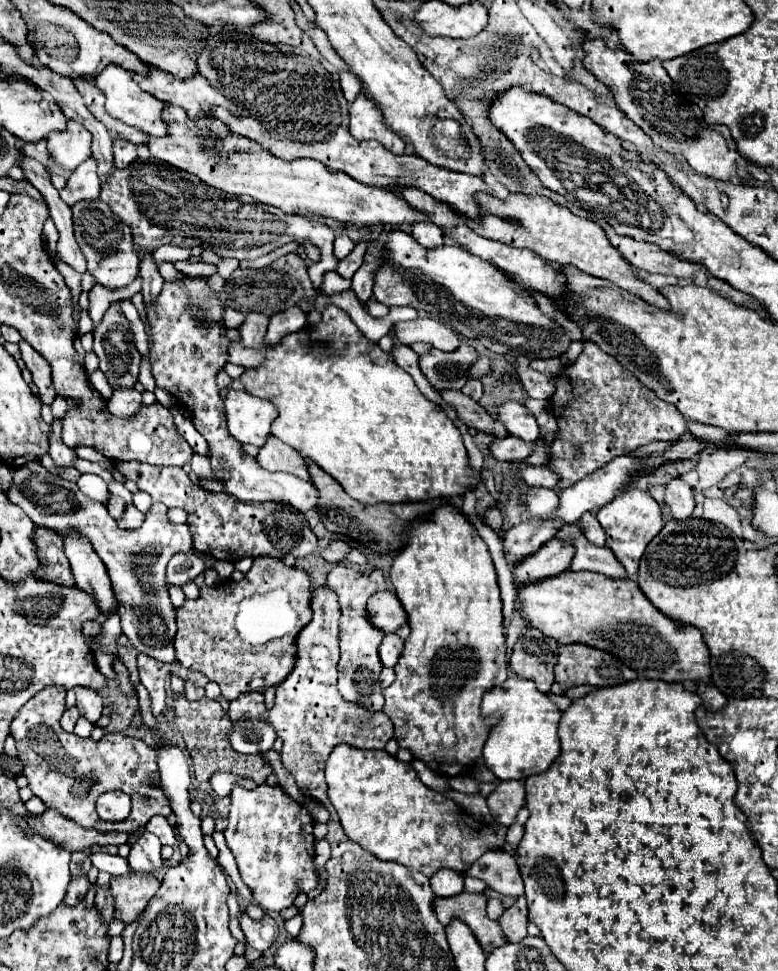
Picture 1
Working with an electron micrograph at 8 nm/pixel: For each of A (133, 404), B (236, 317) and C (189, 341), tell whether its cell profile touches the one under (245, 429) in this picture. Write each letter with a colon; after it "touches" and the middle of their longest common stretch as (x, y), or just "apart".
A: apart
B: apart
C: touches (226, 422)

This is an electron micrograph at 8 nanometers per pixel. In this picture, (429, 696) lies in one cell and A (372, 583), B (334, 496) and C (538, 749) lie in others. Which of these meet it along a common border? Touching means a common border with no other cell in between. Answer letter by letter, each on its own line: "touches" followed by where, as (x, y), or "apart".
A: touches (383, 699)
B: touches (405, 535)
C: touches (489, 715)

